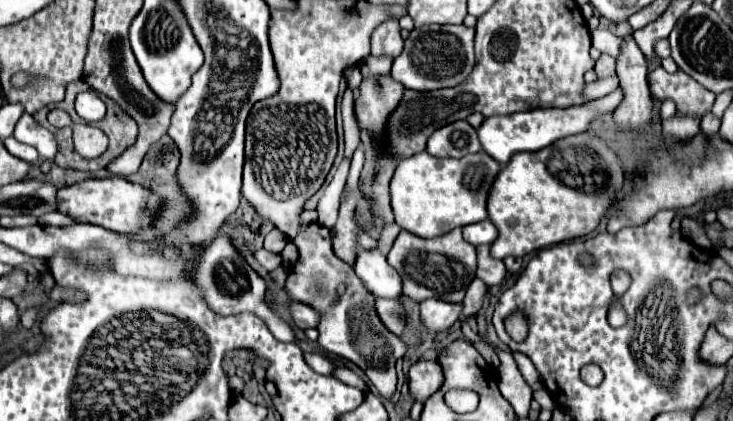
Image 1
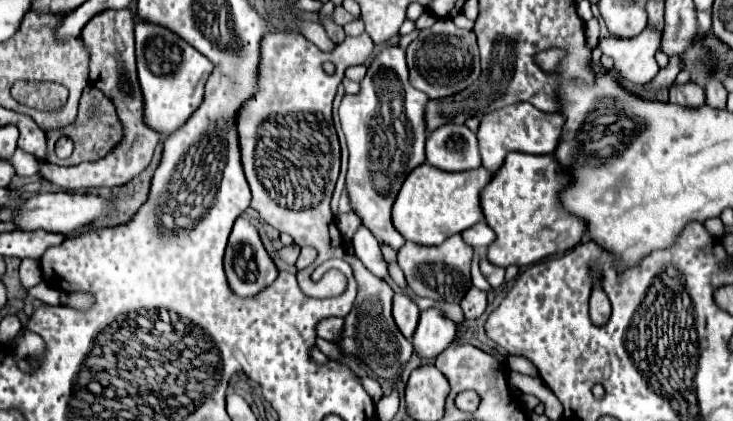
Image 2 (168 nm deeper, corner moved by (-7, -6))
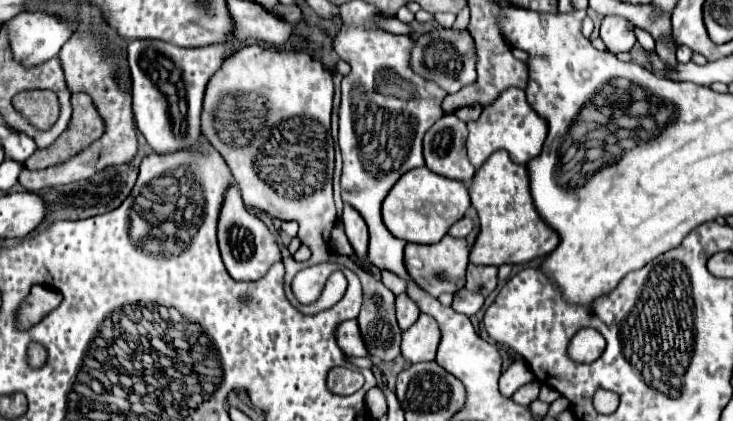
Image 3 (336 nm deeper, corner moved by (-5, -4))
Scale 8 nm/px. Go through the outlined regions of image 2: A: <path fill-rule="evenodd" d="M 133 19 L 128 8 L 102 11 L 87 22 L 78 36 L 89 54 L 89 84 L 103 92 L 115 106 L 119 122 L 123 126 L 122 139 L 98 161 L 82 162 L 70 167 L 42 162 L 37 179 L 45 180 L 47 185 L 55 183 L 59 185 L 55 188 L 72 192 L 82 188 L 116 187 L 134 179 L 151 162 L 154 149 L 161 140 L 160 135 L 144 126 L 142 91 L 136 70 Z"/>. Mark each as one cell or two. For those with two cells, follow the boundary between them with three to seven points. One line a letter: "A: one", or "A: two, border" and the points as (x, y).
A: one

